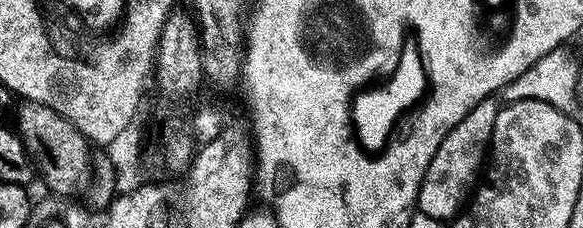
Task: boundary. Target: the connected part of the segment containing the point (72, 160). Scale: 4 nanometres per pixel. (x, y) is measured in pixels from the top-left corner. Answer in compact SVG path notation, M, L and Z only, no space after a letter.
M25 100L18 111L16 131L31 156L31 162L37 169L53 196L62 198L78 194L90 184L93 176L93 154L88 138L81 133L68 118L56 113L47 105Z

